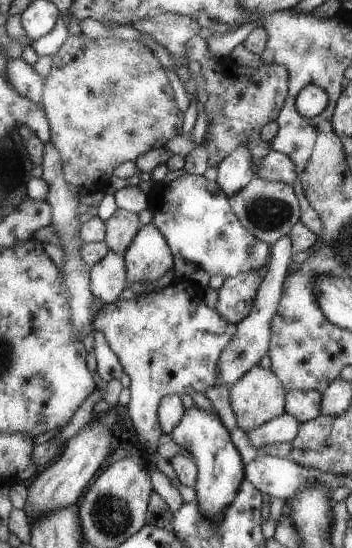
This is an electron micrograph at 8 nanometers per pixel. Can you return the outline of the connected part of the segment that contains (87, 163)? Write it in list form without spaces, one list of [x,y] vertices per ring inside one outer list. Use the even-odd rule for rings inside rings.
[[[80,32],[73,36],[69,34],[63,35],[63,41],[60,48],[51,55],[51,67],[49,68],[48,75],[44,76],[43,91],[41,96],[41,106],[44,108],[46,118],[48,119],[48,133],[49,141],[56,147],[61,160],[61,169],[66,177],[66,182],[71,186],[71,191],[79,196],[80,192],[77,188],[82,188],[82,182],[84,186],[94,186],[103,180],[104,183],[108,182],[112,174],[112,170],[119,164],[128,160],[134,161],[137,156],[144,154],[146,151],[158,147],[164,146],[165,142],[168,142],[176,134],[180,134],[180,126],[182,126],[182,113],[176,108],[176,102],[174,102],[174,96],[172,96],[172,88],[166,80],[166,74],[160,66],[160,62],[156,60],[156,56],[146,48],[146,46],[138,40],[123,40],[116,37],[105,39],[88,39],[83,38]]]

